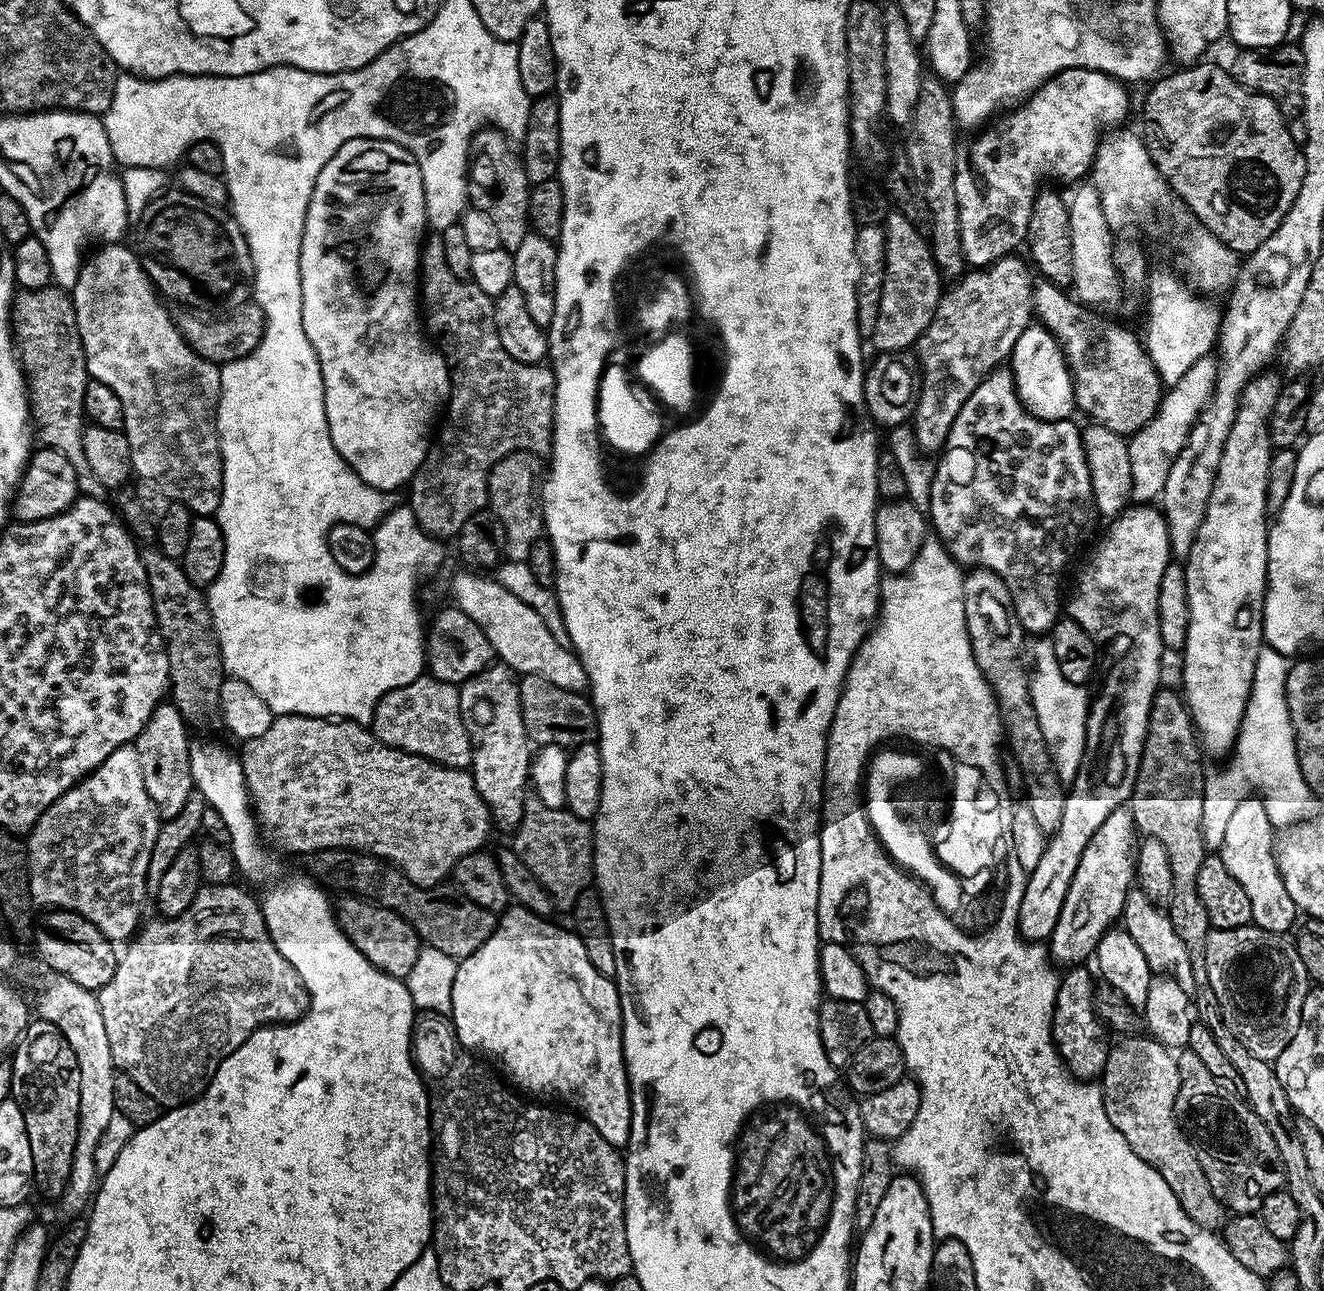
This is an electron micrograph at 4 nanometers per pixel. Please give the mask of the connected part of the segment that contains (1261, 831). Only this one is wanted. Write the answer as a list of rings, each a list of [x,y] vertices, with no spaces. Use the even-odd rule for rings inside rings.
[[[1245,798],[1239,806],[1230,814],[1230,822],[1226,822],[1226,834],[1224,841],[1219,846],[1218,854],[1234,874],[1234,879],[1246,890],[1250,897],[1250,914],[1252,924],[1262,930],[1270,930],[1281,934],[1287,933],[1292,923],[1297,923],[1298,909],[1294,898],[1286,892],[1286,886],[1282,882],[1282,874],[1276,865],[1274,851],[1274,827],[1267,816],[1263,799]]]

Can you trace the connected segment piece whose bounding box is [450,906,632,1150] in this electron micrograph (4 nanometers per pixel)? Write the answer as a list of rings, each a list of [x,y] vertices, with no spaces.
[[[512,906],[499,917],[494,934],[474,954],[459,961],[457,973],[454,974],[452,1012],[450,1023],[455,1028],[459,1047],[473,1054],[485,1052],[492,1060],[497,1060],[508,1071],[508,1076],[520,1088],[528,1092],[557,1092],[565,1100],[569,1109],[575,1110],[597,1128],[599,1134],[606,1138],[613,1147],[623,1149],[630,1138],[632,1125],[632,1090],[628,1086],[628,1066],[624,1062],[624,1019],[620,1009],[620,995],[616,989],[615,979],[594,970],[594,962],[586,958],[586,946],[577,938],[575,931],[563,932],[551,919],[535,916],[530,910]]]

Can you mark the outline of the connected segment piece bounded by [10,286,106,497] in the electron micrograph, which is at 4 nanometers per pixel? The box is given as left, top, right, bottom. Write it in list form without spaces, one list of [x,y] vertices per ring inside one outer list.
[[[59,286],[17,291],[12,298],[10,317],[14,347],[20,367],[24,369],[30,420],[39,443],[58,450],[58,454],[63,454],[70,461],[83,495],[103,497],[106,489],[98,478],[94,478],[86,450],[82,450],[86,427],[84,399],[90,379],[84,361],[84,347],[79,336],[64,336],[64,308],[66,312],[66,292]]]

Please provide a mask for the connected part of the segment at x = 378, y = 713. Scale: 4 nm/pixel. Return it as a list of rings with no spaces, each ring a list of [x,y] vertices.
[[[422,674],[414,682],[406,686],[398,686],[398,690],[390,690],[383,696],[376,703],[370,731],[383,744],[398,748],[402,752],[409,752],[411,756],[425,756],[435,764],[445,764],[448,768],[468,770],[472,767],[472,743],[468,737],[468,728],[464,725],[460,689],[457,685],[436,680],[431,674]]]

